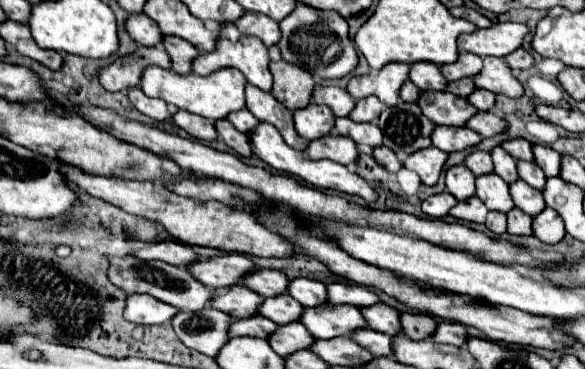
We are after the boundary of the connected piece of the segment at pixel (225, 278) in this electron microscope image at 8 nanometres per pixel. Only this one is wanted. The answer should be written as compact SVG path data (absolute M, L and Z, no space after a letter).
M223 254L213 256L207 260L195 260L195 264L187 266L185 270L195 276L195 280L201 280L203 286L211 290L229 288L239 282L243 274L247 274L255 264L243 256L243 254Z

